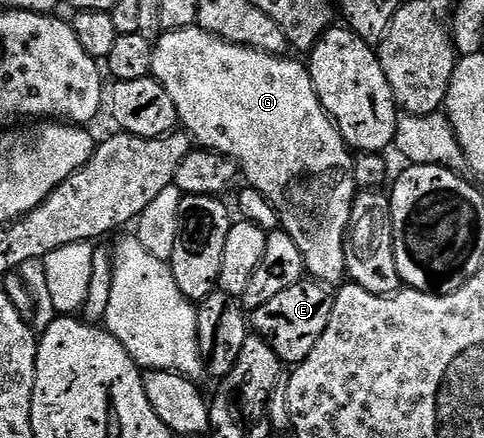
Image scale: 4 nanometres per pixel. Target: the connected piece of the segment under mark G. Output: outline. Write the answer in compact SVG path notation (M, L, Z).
M197 25L187 29L172 29L163 32L162 37L154 42L154 54L152 55L152 76L155 81L160 82L164 91L168 91L168 96L172 103L176 103L176 111L181 128L189 133L191 138L201 148L213 149L216 153L222 153L235 162L240 170L241 176L246 177L245 184L251 189L260 191L272 207L276 207L280 228L292 239L296 239L296 247L304 255L306 272L313 280L323 283L341 282L347 276L346 272L346 243L348 240L348 230L350 220L354 214L354 198L356 196L356 186L354 183L354 157L352 150L347 145L345 139L340 135L340 131L334 126L334 120L327 115L320 99L316 95L316 87L310 78L310 70L305 64L298 61L289 61L289 56L264 53L260 49L251 49L248 45L234 45L231 41L221 41L216 35L208 31L199 29Z

